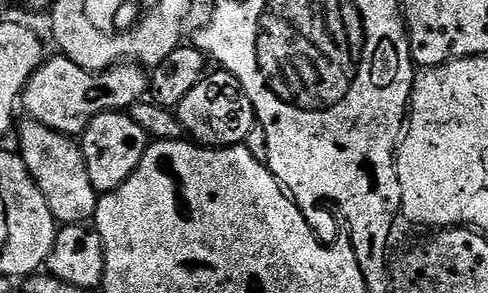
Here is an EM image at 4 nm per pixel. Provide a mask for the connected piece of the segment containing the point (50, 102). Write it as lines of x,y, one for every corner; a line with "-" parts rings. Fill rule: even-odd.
65,57
47,58
42,66
34,72
34,75
26,82
26,89
20,96
20,103
26,106
26,111
33,122
44,125
53,131
59,131
61,135
71,137
81,136
82,132
88,129
88,125
98,115
106,111
125,112
134,106
135,103
145,100
148,95
148,75
142,72
134,64
134,61
123,61
104,71
86,71
80,65
76,65

